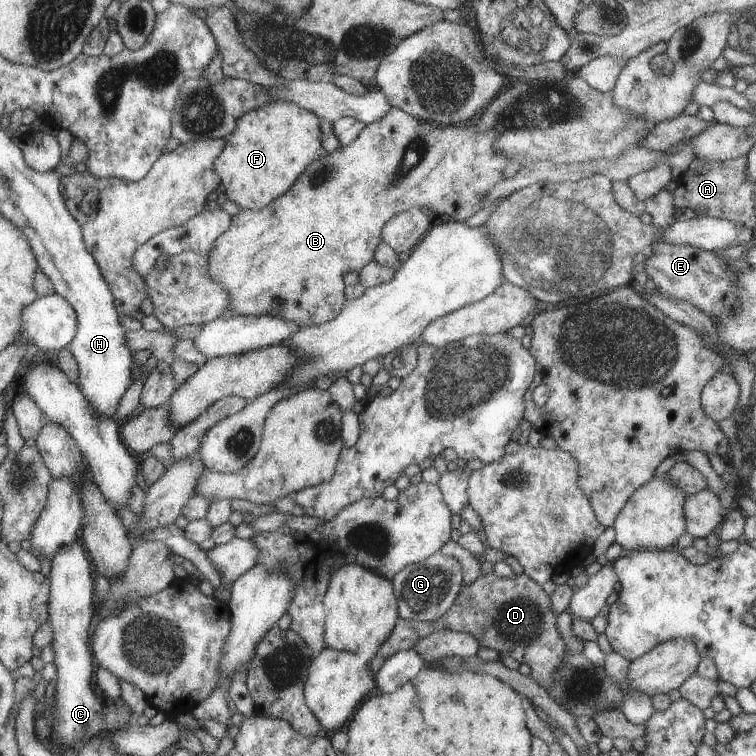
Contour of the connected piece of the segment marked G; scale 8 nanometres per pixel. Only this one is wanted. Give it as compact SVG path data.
M441 551L430 554L421 562L407 564L389 579L394 581L393 589L397 594L399 616L419 622L437 620L453 604L462 587L461 565L457 560L441 554Z

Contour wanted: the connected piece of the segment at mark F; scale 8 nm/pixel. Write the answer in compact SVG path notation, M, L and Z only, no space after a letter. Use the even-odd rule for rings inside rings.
M275 101L252 109L236 121L234 131L225 138L226 144L215 163L215 172L218 172L226 200L235 203L240 209L259 210L278 196L285 195L306 166L325 153L321 148L321 138L321 119L295 103Z

